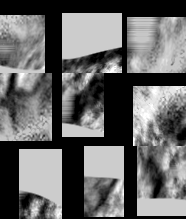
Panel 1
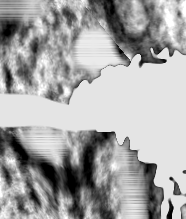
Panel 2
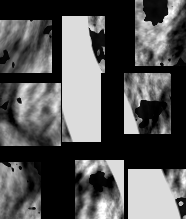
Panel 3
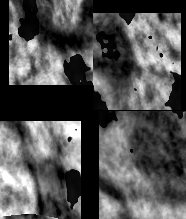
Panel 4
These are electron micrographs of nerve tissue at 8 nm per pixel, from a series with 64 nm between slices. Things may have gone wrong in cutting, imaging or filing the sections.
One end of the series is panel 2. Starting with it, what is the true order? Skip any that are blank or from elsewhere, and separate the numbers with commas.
2, 3, 1, 4

